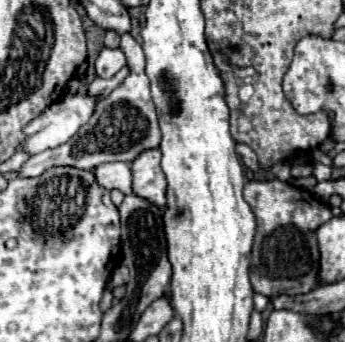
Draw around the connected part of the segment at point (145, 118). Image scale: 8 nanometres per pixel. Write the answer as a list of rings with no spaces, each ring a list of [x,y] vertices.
[[[124,34],[120,42],[120,50],[128,58],[128,66],[130,66],[128,78],[116,90],[112,90],[104,100],[98,102],[98,108],[94,116],[90,118],[90,122],[84,124],[66,144],[60,144],[58,148],[48,148],[46,152],[30,156],[30,160],[20,168],[18,176],[34,178],[54,166],[72,166],[72,168],[92,170],[94,166],[102,162],[114,162],[114,160],[130,162],[134,160],[134,156],[138,156],[138,152],[158,146],[160,128],[158,128],[156,110],[150,98],[150,82],[144,72],[142,46],[130,34]]]

